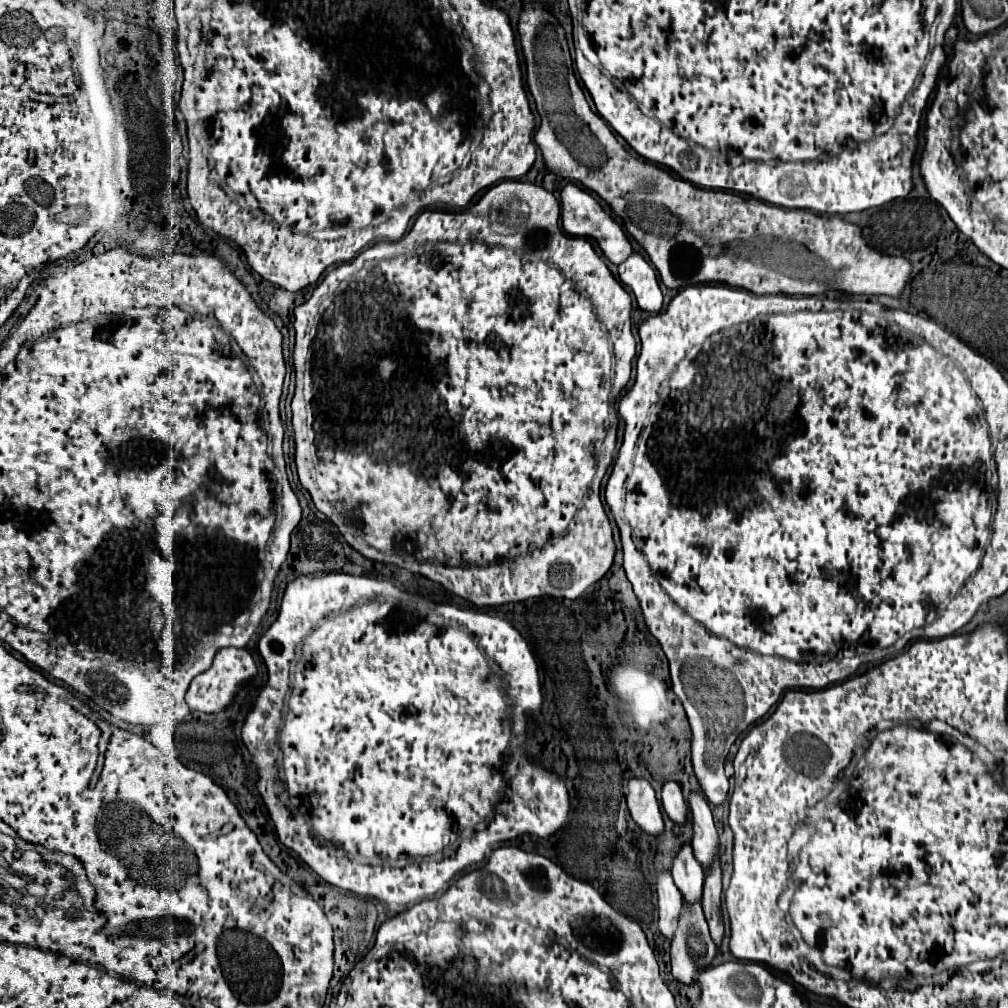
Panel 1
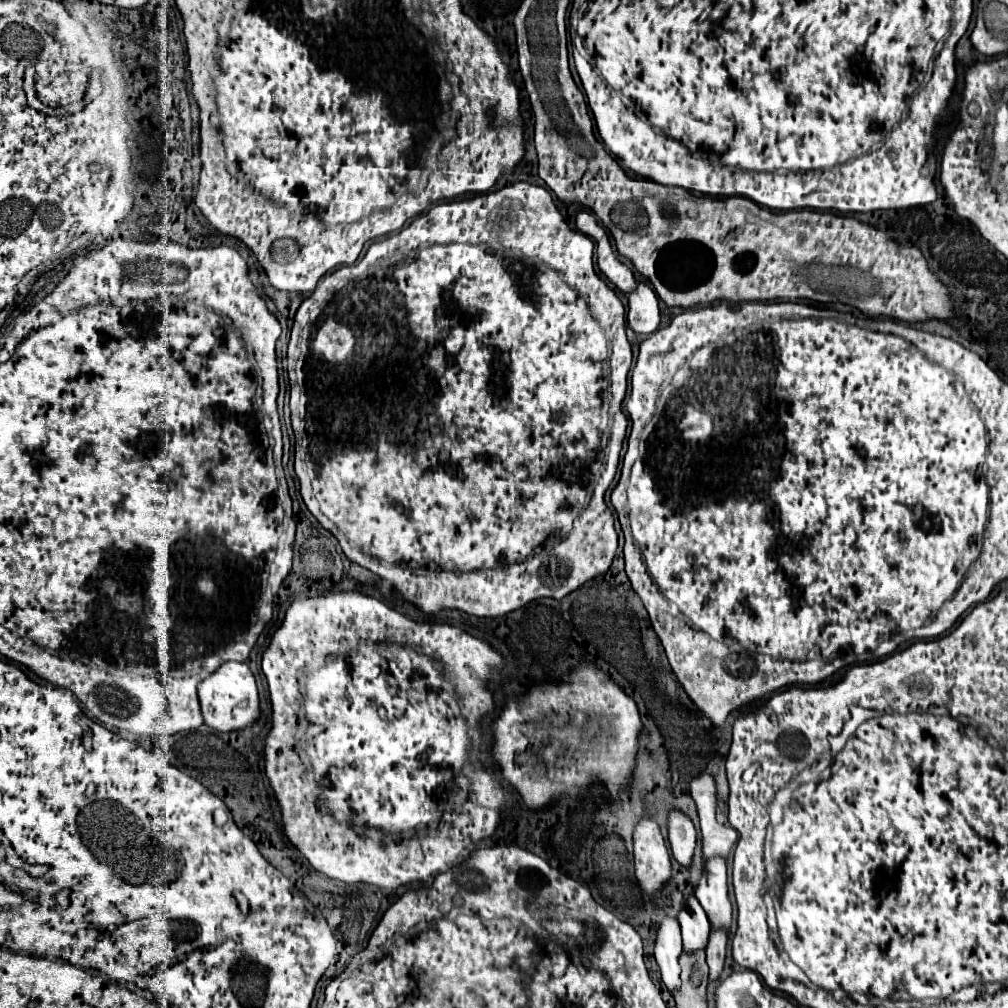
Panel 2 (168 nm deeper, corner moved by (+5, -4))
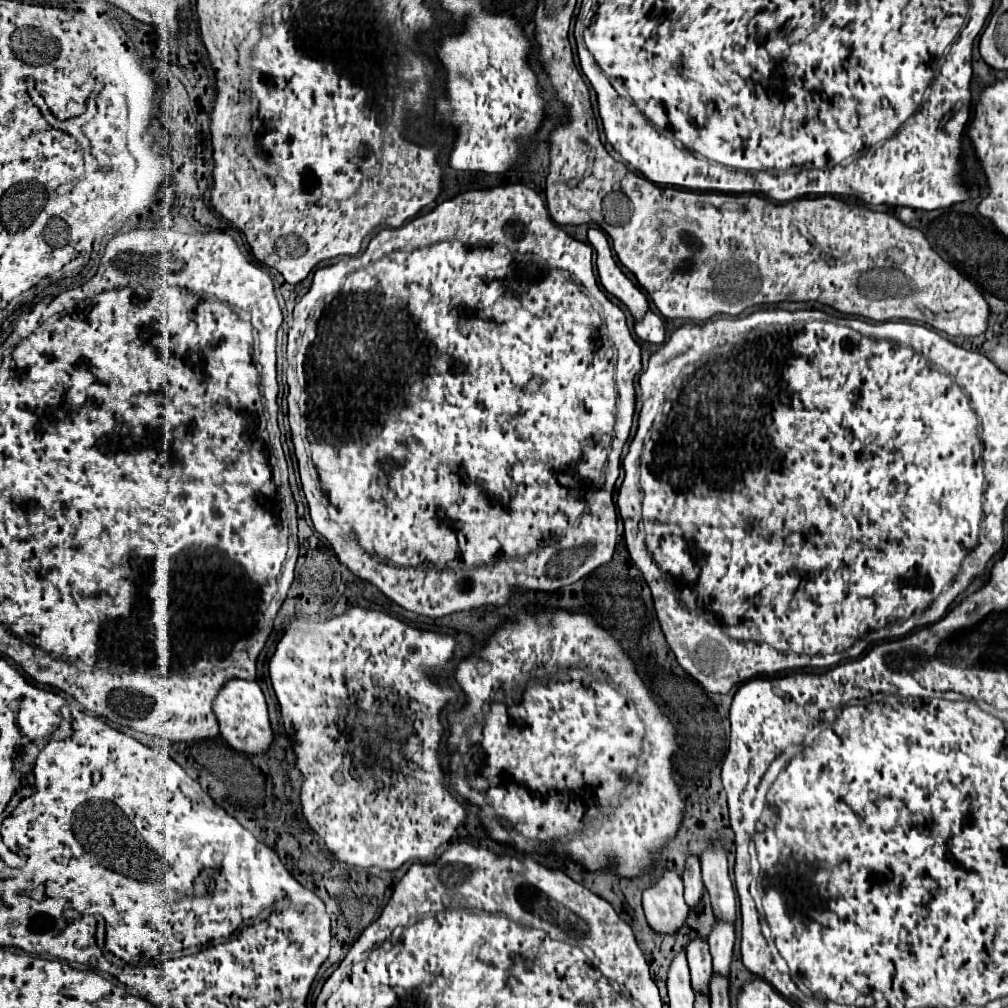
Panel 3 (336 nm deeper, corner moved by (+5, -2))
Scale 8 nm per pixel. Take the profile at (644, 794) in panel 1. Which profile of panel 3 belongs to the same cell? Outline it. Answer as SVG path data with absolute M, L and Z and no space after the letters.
M664 869L660 879L652 881L642 891L642 905L654 931L676 933L684 925L690 911L682 895L680 875L672 869Z

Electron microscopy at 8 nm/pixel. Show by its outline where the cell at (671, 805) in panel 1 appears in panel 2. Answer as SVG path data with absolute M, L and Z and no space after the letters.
M670 811L668 833L670 833L668 837L670 837L670 847L672 847L674 859L682 867L688 869L692 865L692 857L694 857L694 849L696 849L696 829L694 829L692 821L678 811Z

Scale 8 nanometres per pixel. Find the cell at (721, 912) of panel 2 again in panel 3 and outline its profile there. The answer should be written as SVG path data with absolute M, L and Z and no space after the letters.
M716 919L708 935L708 945L710 945L712 959L714 959L714 971L728 977L732 949L734 949L734 925L728 921Z

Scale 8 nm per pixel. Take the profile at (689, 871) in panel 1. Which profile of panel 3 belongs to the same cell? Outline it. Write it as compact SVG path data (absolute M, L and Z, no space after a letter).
M700 935L692 939L686 947L686 957L692 973L692 987L700 993L708 993L708 981L712 975L712 955L706 939Z

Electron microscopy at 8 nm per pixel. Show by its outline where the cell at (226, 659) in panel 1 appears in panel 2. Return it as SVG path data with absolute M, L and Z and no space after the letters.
M238 661L224 663L214 675L210 675L206 681L200 683L198 697L200 697L206 725L216 731L222 731L222 733L240 731L240 729L252 727L258 721L258 715L260 715L258 689L256 689L255 677L246 663L238 663Z

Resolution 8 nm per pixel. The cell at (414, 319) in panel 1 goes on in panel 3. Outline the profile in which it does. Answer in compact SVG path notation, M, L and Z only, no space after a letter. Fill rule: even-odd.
M522 183L498 185L492 189L460 193L454 199L448 199L448 201L436 205L430 213L414 217L412 221L408 221L406 225L402 225L398 229L390 229L390 227L382 229L370 241L368 249L362 255L344 257L334 265L318 269L314 273L314 281L312 281L310 291L294 307L294 323L288 333L294 339L290 339L290 343L288 343L290 351L288 351L288 371L286 371L288 387L290 387L288 423L292 429L292 443L296 449L302 489L304 489L304 495L306 495L306 501L310 507L310 517L312 517L314 529L328 539L328 543L336 551L340 563L344 563L352 573L356 573L360 579L374 583L388 599L396 601L400 607L412 611L412 613L418 613L418 615L426 615L426 617L442 617L442 615L450 615L456 611L478 609L484 605L502 607L514 595L520 595L526 591L552 593L552 591L558 591L560 587L576 583L584 575L592 573L596 567L608 563L612 559L614 547L616 547L616 507L612 503L612 491L614 491L614 483L620 475L620 451L630 435L630 425L632 425L632 415L634 415L634 377L642 369L640 347L632 339L626 321L626 313L618 305L614 305L596 283L594 267L592 267L592 247L582 241L576 241L562 227L558 227L552 221L548 209L544 205L544 199L534 189L530 189ZM294 379L296 379L296 385L300 387L298 389L298 393L300 393L298 395L300 397L300 401L298 401L300 403L300 419L302 419L300 425L294 425L298 421L294 417L294 407L296 407L294 405Z

